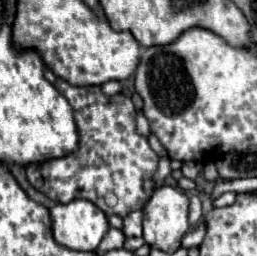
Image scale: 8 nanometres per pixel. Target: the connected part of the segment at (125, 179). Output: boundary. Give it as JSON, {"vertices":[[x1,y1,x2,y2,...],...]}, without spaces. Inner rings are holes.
{"vertices":[[58,80,56,88,74,108,74,118,80,132,80,148,70,156,50,160,42,166,30,164,26,168,28,182,54,202,70,202,78,198,90,200,106,216,116,214,124,218,130,212,144,208,148,200,148,194,144,192,144,180,154,176,158,168,158,154,150,148,148,140,136,132,132,100,124,94,106,96,98,86,70,86,64,80]]}

